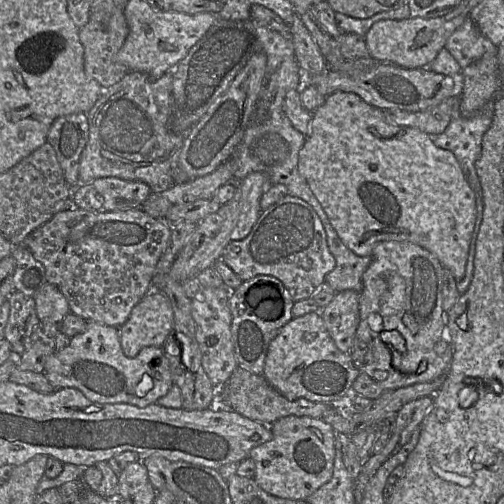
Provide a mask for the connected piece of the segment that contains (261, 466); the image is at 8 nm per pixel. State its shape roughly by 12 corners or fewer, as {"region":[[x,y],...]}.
{"region":[[282,417],[248,457],[270,495],[306,501],[332,477],[337,431]]}

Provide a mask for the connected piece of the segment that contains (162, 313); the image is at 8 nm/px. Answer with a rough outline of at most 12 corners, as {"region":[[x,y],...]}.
{"region":[[150,291],[119,329],[123,353],[163,347],[174,326],[169,298]]}

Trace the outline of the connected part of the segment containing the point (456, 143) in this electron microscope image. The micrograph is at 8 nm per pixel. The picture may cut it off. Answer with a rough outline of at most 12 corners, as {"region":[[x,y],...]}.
{"region":[[492,104],[472,117],[457,107],[447,128],[429,135],[454,154],[476,194],[475,163],[492,120]]}

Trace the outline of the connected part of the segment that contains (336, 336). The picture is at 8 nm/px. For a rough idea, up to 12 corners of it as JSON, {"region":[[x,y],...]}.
{"region":[[354,290],[320,312],[336,347],[350,353],[359,324]]}

